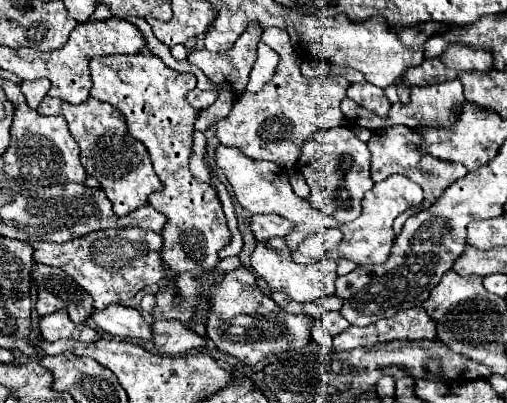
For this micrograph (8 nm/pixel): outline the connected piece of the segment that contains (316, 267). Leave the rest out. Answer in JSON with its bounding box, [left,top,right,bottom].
[251,238,337,302]

